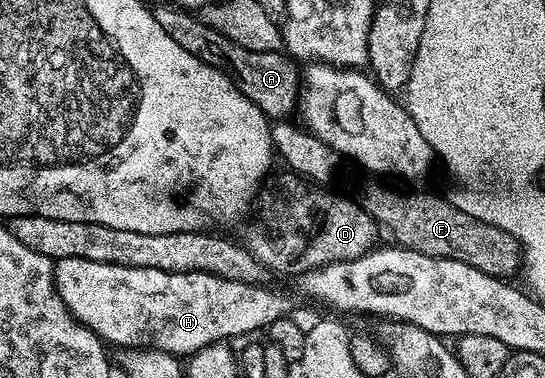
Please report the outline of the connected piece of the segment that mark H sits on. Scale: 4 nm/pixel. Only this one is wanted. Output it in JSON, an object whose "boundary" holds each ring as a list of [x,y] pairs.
{"boundary":[[[76,257],[58,258],[53,268],[55,290],[61,295],[67,310],[111,347],[160,349],[162,353],[190,355],[210,345],[230,342],[230,337],[266,330],[278,317],[286,317],[292,312],[290,299],[281,290],[270,289],[267,283],[254,285],[209,273],[170,273]]]}

